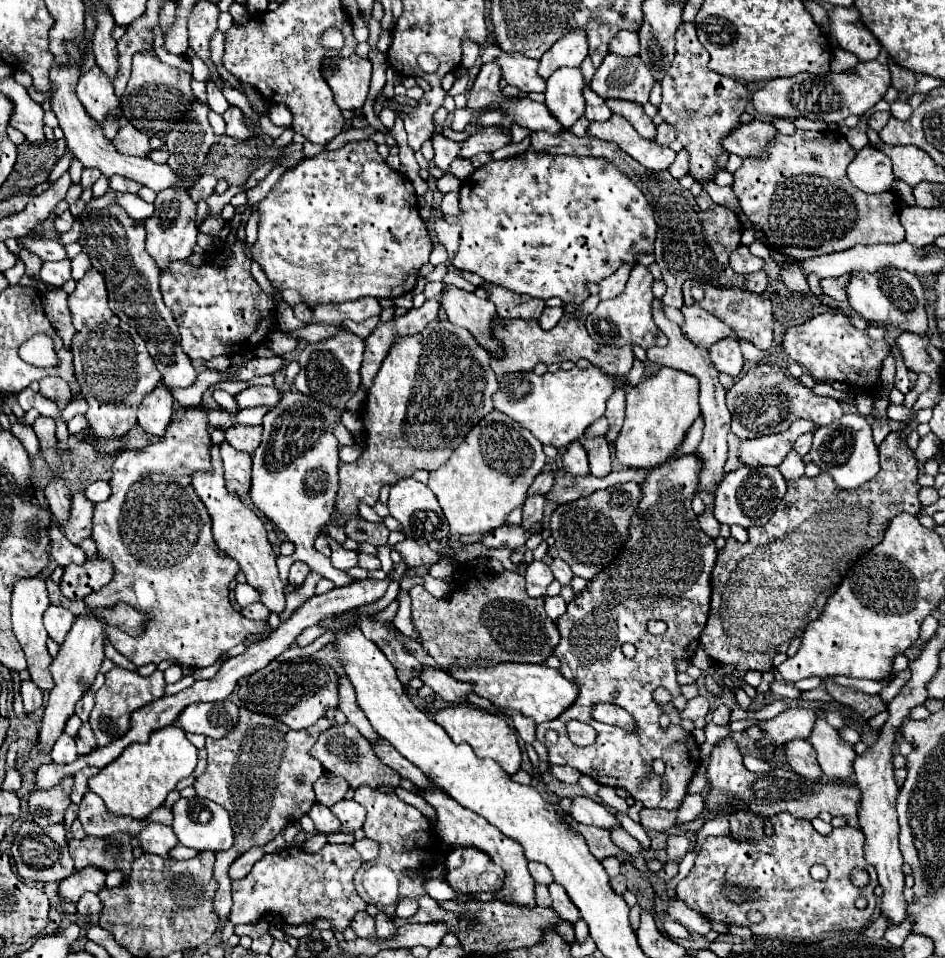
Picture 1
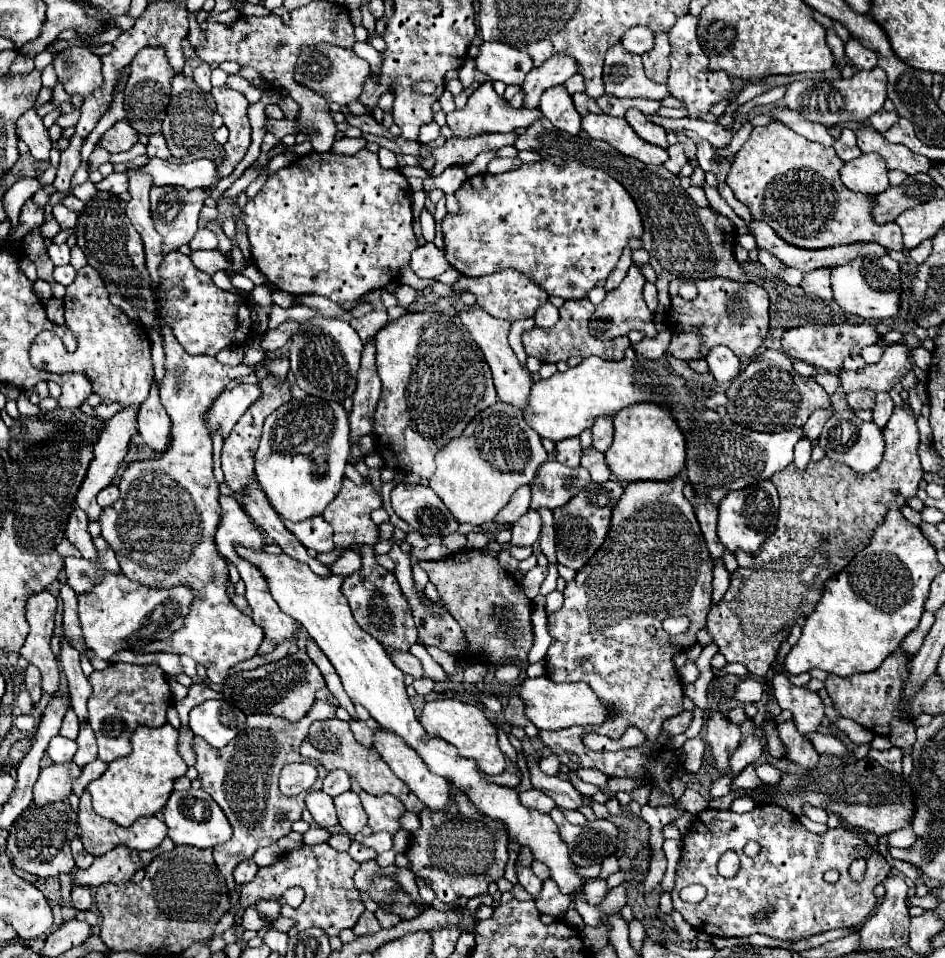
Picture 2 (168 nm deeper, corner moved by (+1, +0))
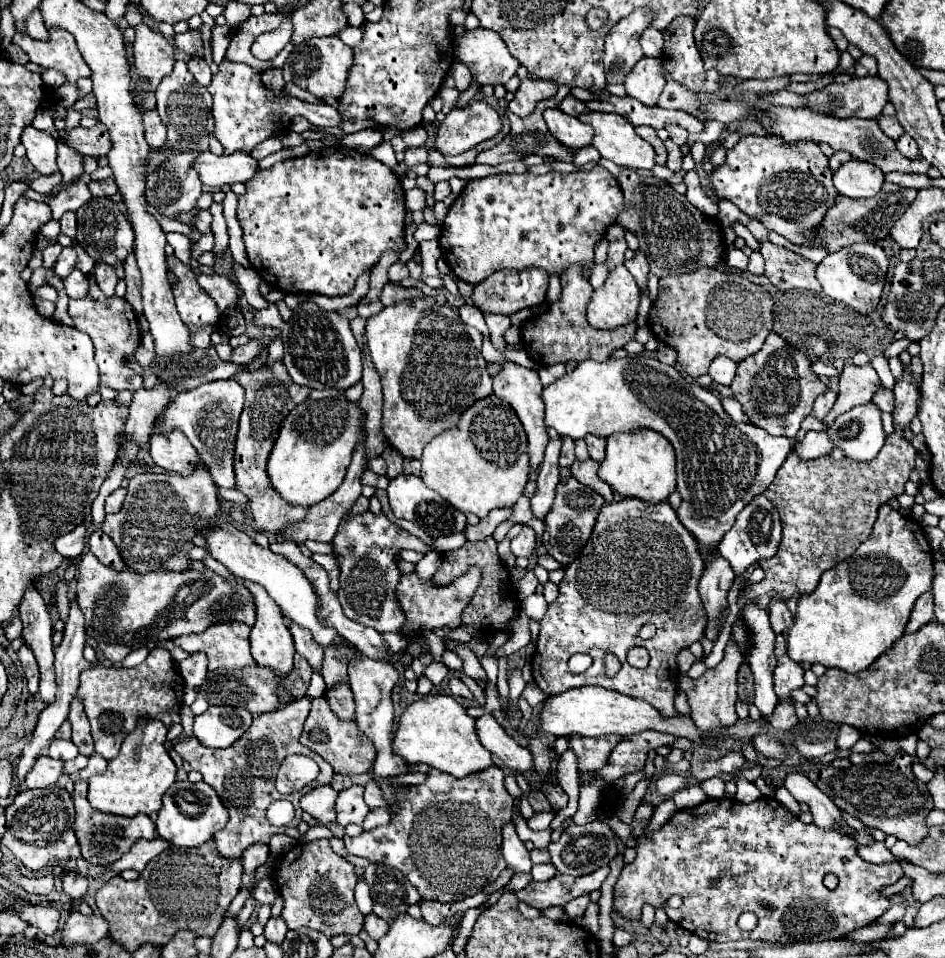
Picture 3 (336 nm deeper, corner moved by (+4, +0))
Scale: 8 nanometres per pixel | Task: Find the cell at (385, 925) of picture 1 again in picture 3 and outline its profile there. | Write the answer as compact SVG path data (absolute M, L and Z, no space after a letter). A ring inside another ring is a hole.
M370 864L364 870L366 884L374 902L374 914L392 924L400 914L406 914L410 904L420 904L422 896L406 880L406 876L384 864Z

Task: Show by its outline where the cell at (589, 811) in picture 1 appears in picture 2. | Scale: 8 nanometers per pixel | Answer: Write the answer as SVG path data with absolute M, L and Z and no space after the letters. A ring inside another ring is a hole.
M523 752L523 758L527 762L527 770L529 770L533 788L537 788L543 794L547 794L549 798L553 798L555 804L561 806L561 808L569 808L569 810L579 810L581 808L581 794L573 788L573 784L563 782L557 776L545 776L539 770L539 762L531 754Z

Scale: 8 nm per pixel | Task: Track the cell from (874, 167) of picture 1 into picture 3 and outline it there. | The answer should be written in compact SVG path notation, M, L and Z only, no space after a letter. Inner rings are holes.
M850 160L834 172L834 186L848 198L872 198L880 192L884 174L878 166L862 160Z

